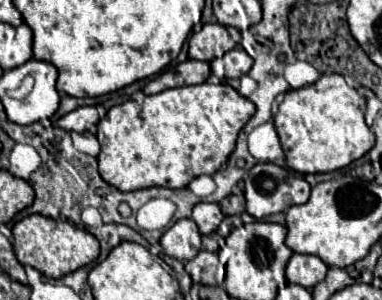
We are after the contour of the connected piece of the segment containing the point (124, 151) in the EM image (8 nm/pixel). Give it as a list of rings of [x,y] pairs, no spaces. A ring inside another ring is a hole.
[[[191,85],[165,89],[141,103],[127,101],[109,109],[99,121],[99,173],[119,191],[145,187],[181,189],[199,175],[213,175],[233,153],[239,131],[255,113],[255,105],[231,85]]]

